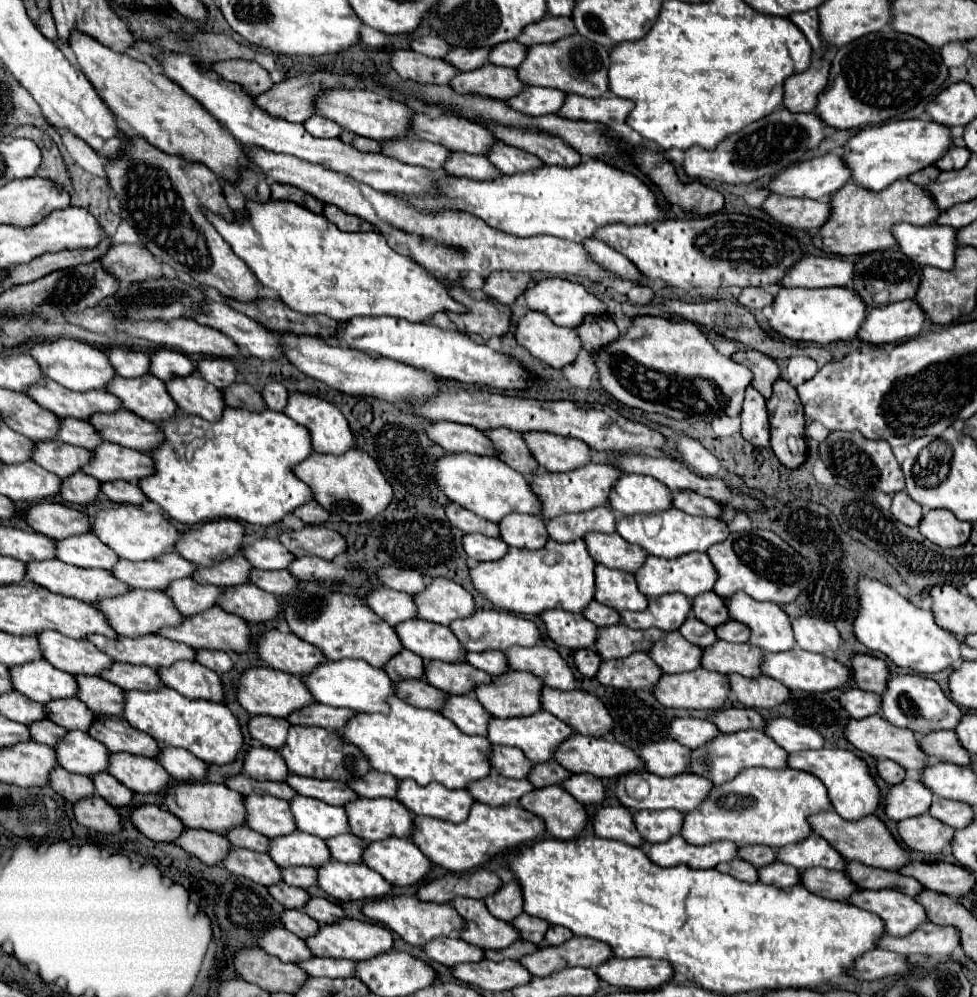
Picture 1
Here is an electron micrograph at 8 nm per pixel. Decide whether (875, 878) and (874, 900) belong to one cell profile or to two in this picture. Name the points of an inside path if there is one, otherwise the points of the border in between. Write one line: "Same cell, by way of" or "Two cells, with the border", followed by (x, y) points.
Two cells, with the border (858, 890), (892, 889), (902, 891), (905, 895), (910, 895), (911, 897), (915, 898)

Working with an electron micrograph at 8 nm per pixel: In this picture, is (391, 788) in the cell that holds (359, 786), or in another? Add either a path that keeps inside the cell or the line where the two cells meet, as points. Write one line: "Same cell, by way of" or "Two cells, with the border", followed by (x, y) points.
Same cell, by way of (360, 787)

